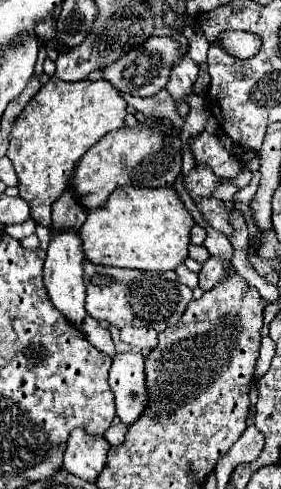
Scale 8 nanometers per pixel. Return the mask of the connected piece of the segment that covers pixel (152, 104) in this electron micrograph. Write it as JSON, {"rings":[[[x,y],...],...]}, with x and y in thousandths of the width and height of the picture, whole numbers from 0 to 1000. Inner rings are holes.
{"rings":[[[580,184],[537,200],[502,200],[502,196],[438,196],[459,217],[473,217],[488,229],[516,237],[552,237],[552,241],[594,241],[623,262],[651,258],[651,241],[630,233],[623,209],[609,204],[601,188]]]}

